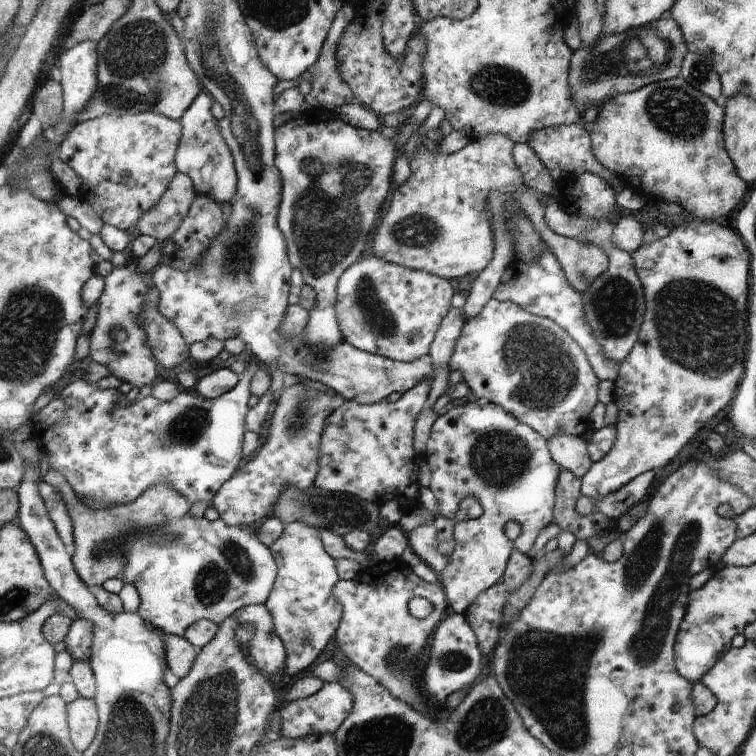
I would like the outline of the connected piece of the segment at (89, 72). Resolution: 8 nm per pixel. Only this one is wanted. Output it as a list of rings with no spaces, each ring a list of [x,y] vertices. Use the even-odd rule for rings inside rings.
[[[84,41],[75,44],[72,48],[65,50],[56,58],[56,65],[60,70],[60,86],[63,90],[63,114],[61,121],[45,129],[42,136],[46,137],[54,146],[53,150],[58,148],[59,144],[65,139],[68,131],[72,130],[76,124],[75,118],[77,114],[87,107],[91,101],[92,95],[95,93],[95,88],[98,84],[97,66],[98,66],[98,45],[94,41]]]

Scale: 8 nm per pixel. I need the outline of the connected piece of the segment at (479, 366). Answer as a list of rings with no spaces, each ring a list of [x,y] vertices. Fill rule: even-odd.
[[[492,297],[477,317],[465,321],[448,368],[450,372],[462,373],[463,382],[470,387],[474,400],[502,406],[516,420],[531,426],[546,440],[562,433],[580,437],[590,431],[589,414],[599,403],[597,396],[600,380],[585,352],[552,319],[530,314],[516,303],[500,302]]]

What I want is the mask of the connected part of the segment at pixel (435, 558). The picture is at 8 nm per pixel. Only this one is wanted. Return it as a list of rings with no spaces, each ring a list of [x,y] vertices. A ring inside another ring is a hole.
[[[434,523],[421,524],[406,534],[410,547],[437,575],[447,567],[449,558],[444,556],[437,545],[437,530]]]

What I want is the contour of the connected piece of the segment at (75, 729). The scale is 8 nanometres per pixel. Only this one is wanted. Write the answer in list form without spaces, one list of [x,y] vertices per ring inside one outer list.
[[[82,696],[67,704],[67,721],[72,744],[83,753],[97,733],[99,714],[94,699]]]

